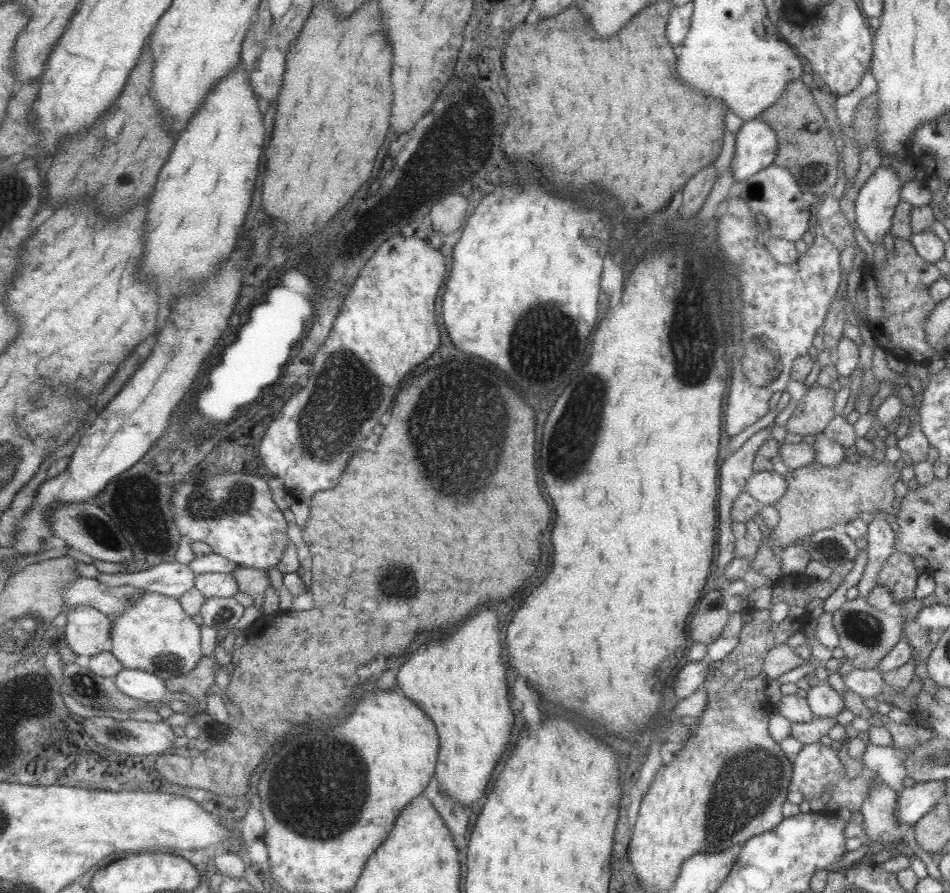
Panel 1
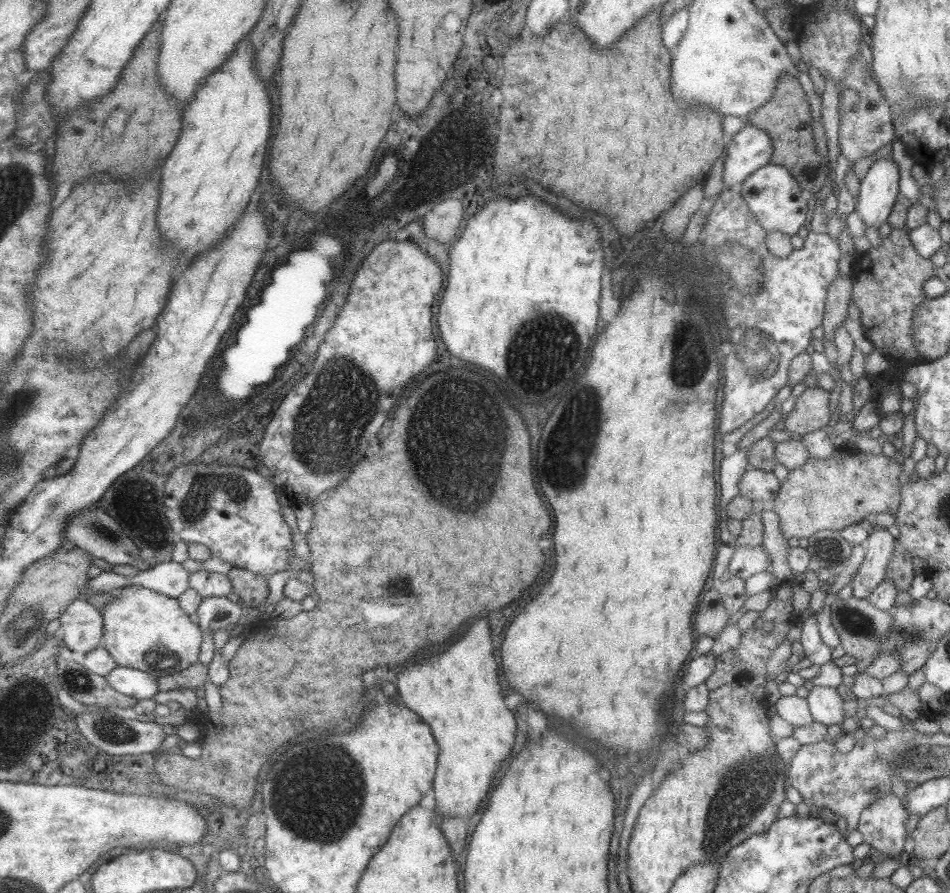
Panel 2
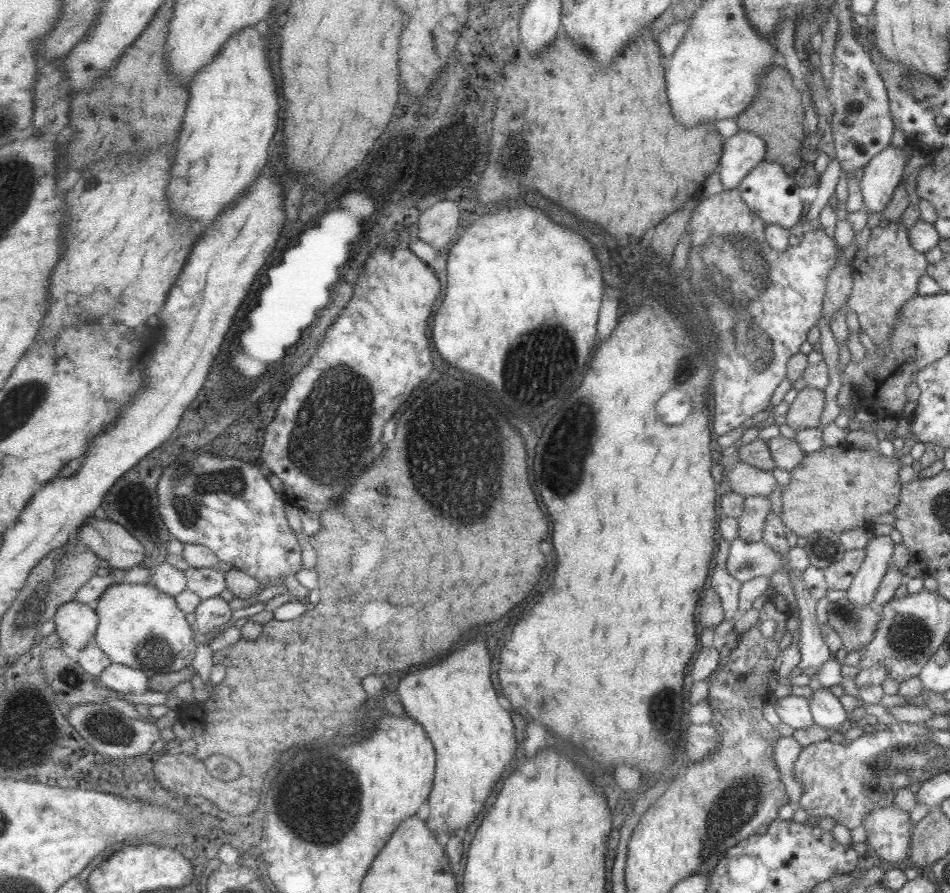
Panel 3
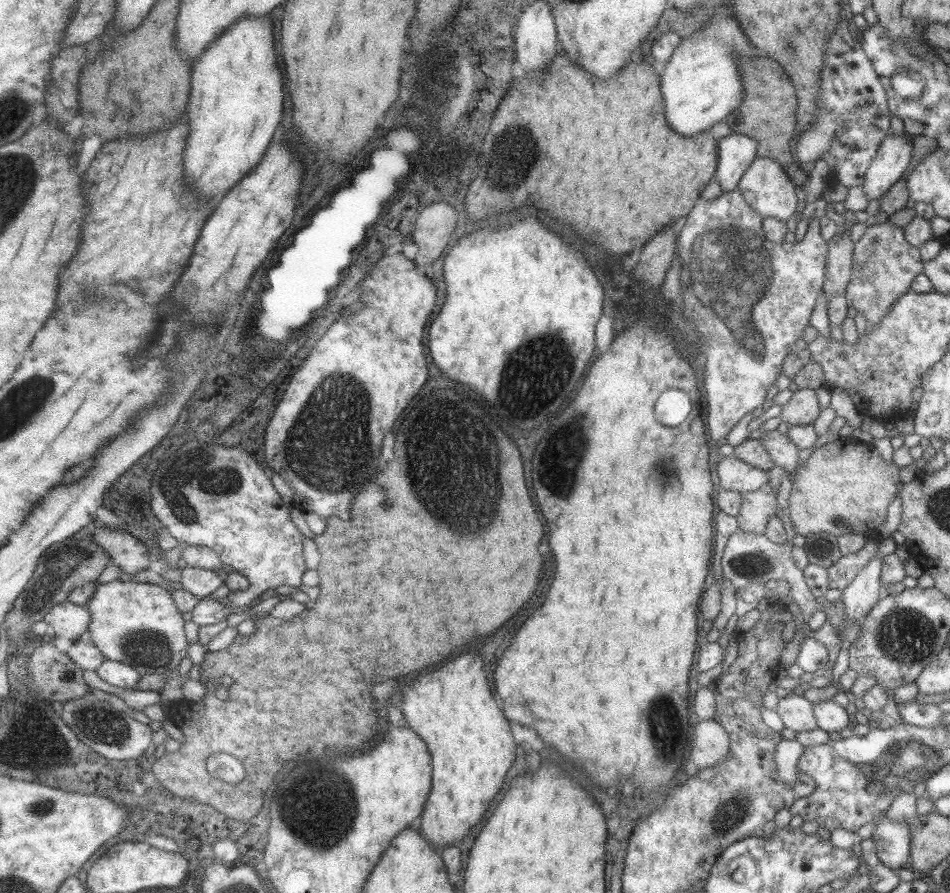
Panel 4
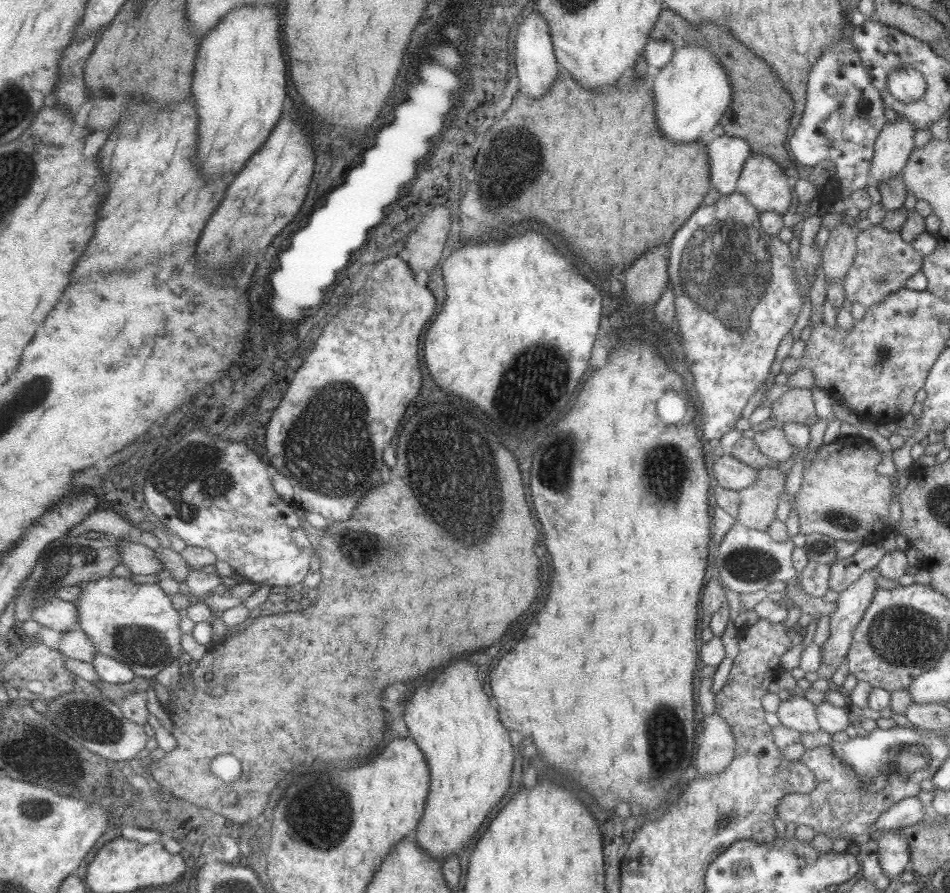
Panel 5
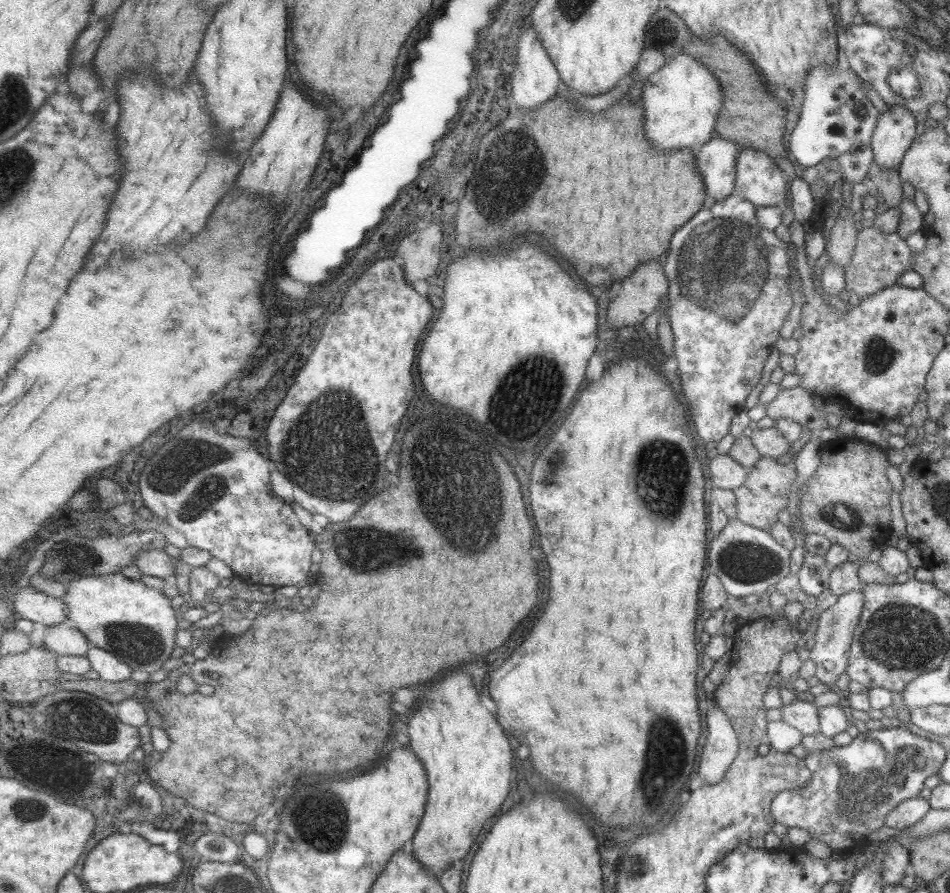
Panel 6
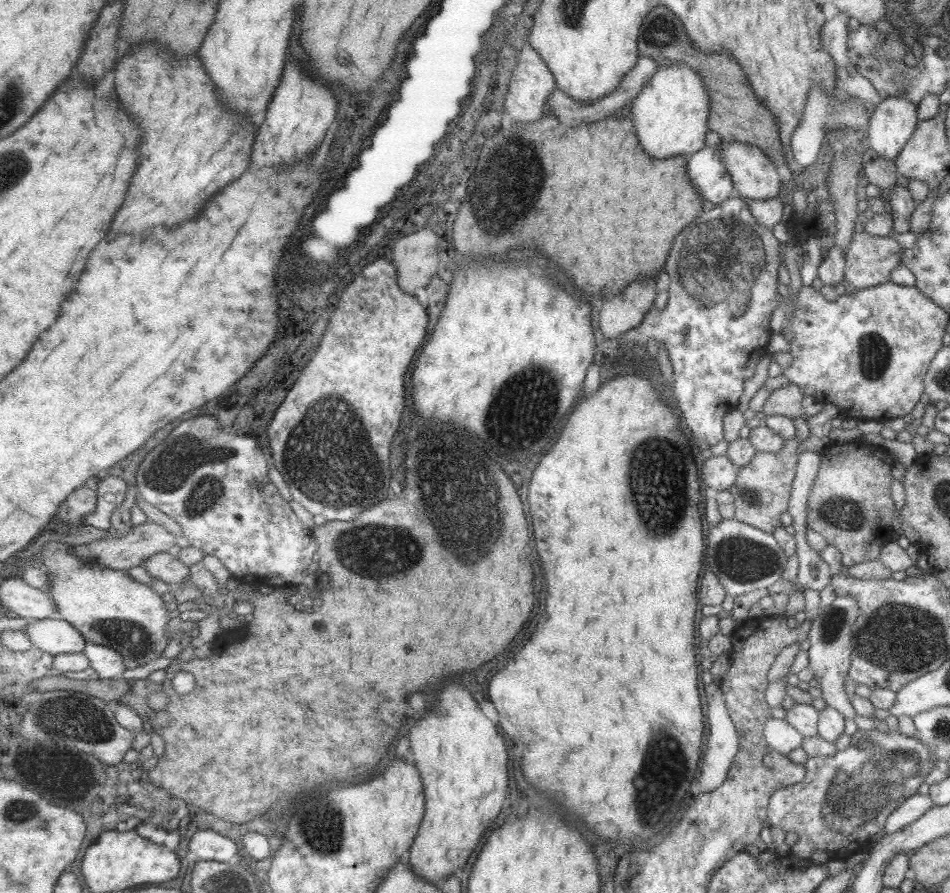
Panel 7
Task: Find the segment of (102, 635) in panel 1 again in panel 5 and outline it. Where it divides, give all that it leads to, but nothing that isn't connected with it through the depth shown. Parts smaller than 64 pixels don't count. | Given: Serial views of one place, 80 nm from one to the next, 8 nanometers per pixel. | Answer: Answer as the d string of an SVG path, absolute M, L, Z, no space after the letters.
M53 596L52 600L35 607L32 620L49 627L59 633L69 629L78 628L80 624L80 611L74 602L69 602Z

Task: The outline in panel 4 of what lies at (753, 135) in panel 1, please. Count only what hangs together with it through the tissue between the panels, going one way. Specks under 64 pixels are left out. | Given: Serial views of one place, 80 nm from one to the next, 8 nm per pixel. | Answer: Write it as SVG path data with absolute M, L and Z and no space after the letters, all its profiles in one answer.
M730 133L716 139L717 166L714 177L722 192L737 188L738 180L756 157L756 141L743 134Z

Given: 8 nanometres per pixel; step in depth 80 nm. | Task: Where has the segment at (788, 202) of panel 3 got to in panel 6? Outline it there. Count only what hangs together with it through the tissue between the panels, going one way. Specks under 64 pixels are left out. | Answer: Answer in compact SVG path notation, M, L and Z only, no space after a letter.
M741 147L734 158L734 190L745 200L758 206L783 206L789 181L782 181L782 170L763 152Z

